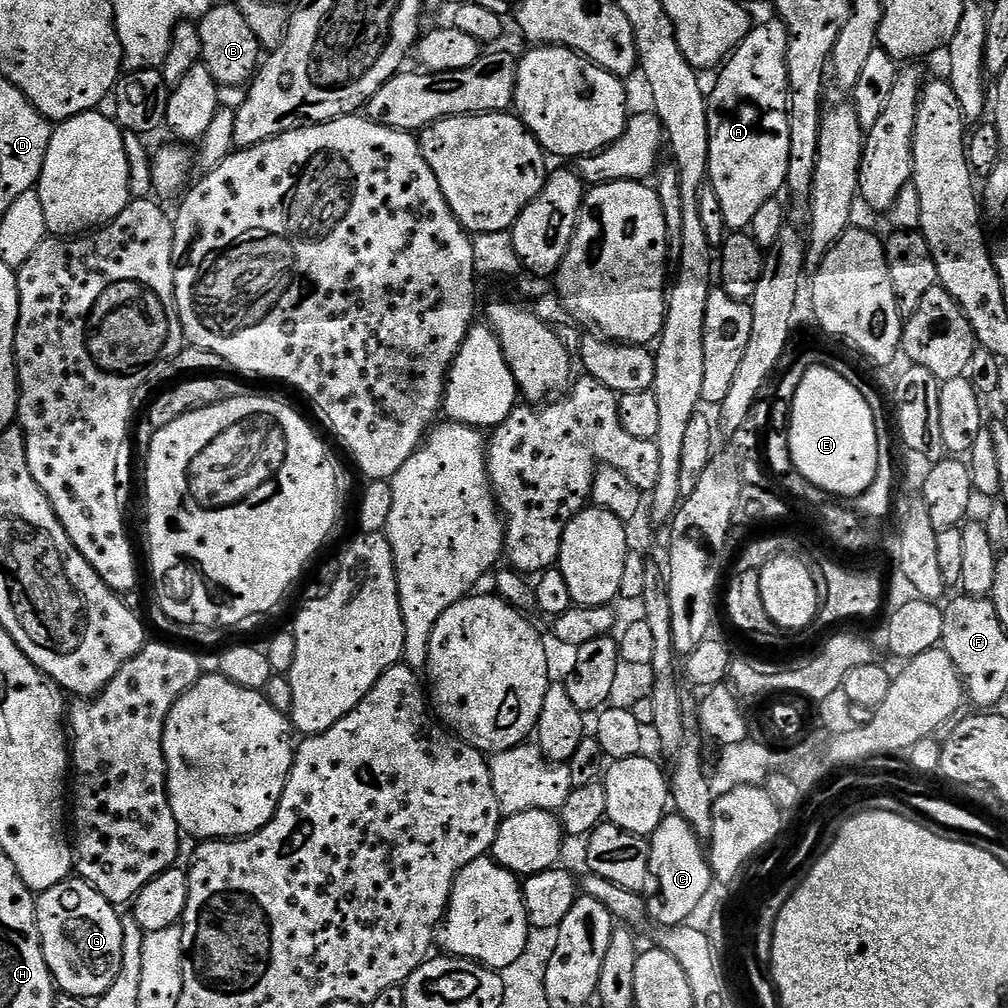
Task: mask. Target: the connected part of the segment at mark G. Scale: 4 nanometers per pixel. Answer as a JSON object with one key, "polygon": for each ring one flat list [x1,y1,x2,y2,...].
{"polygon":[[79,878,66,879,58,886,36,896,36,917,38,918,38,930,46,958,46,966,51,970,52,979,61,993,81,998,99,998,102,994,106,994,106,990,110,990,110,986,114,986,114,978,118,978,118,970,122,970,122,930,124,929,124,920,116,912,119,912,117,905,111,904,106,898,102,898,102,894,98,894,96,888,91,888,85,880]]}

